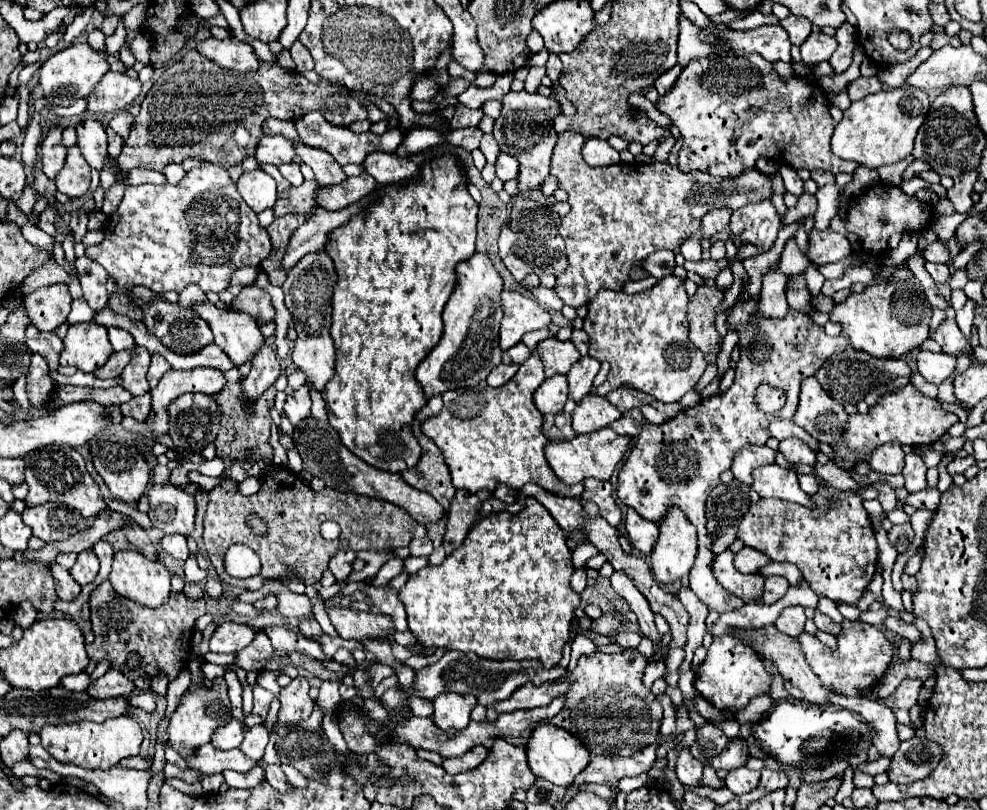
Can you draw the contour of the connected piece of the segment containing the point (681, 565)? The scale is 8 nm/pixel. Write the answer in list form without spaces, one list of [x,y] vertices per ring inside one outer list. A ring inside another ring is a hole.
[[[672,508],[660,522],[660,538],[650,556],[654,578],[662,584],[672,584],[690,574],[696,558],[696,528],[684,512]]]

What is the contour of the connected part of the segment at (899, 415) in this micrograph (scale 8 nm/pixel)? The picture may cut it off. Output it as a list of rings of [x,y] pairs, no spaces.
[[[908,384],[888,396],[882,396],[878,400],[878,404],[872,406],[866,416],[862,416],[862,414],[850,416],[848,432],[844,432],[844,440],[840,440],[840,444],[836,444],[836,448],[834,448],[834,452],[838,456],[838,466],[848,470],[858,460],[866,460],[868,452],[872,452],[876,446],[892,442],[892,440],[898,440],[908,446],[934,444],[956,422],[958,422],[958,416],[944,410],[938,398],[928,398],[922,392],[918,392],[912,384]]]

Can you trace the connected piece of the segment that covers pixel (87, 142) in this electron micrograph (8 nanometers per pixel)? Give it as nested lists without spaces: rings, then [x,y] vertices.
[[[86,118],[76,124],[76,136],[78,136],[78,148],[82,150],[86,162],[102,170],[104,158],[106,158],[106,132],[104,126],[98,120]]]

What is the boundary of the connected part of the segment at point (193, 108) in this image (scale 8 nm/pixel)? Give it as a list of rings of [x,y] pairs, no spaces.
[[[190,50],[176,64],[168,66],[162,72],[162,76],[154,82],[154,86],[142,100],[140,114],[136,116],[130,128],[130,136],[126,138],[120,156],[114,160],[120,166],[120,170],[132,170],[132,168],[164,170],[164,166],[170,162],[180,164],[188,156],[200,156],[228,170],[230,166],[242,164],[246,156],[256,156],[264,118],[274,116],[280,120],[296,120],[308,112],[320,112],[330,124],[340,126],[350,126],[352,122],[366,118],[366,108],[352,94],[330,86],[326,80],[312,84],[306,78],[302,78],[296,70],[284,70],[280,66],[272,66],[266,62],[262,62],[260,70],[256,72],[238,74],[220,68],[216,62],[208,60],[198,50]]]

